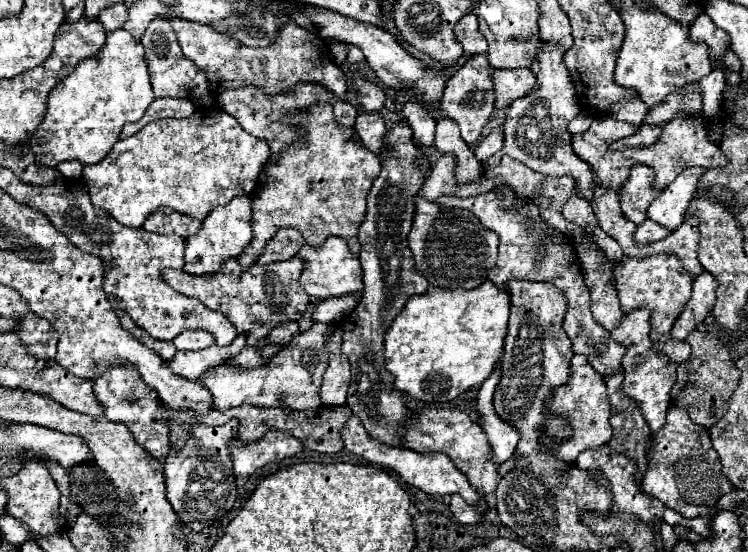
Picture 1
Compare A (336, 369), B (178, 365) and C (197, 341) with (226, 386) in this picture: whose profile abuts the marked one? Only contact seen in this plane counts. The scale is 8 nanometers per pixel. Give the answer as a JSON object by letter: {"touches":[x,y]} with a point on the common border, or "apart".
{"A":{"touches":[327,366]},"B":{"touches":[209,368]},"C":"apart"}

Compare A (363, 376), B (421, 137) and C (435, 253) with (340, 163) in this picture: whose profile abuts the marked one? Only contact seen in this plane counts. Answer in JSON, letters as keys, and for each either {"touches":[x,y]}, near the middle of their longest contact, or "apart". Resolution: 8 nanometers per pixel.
{"A":{"touches":[366,204]},"B":"apart","C":"apart"}

